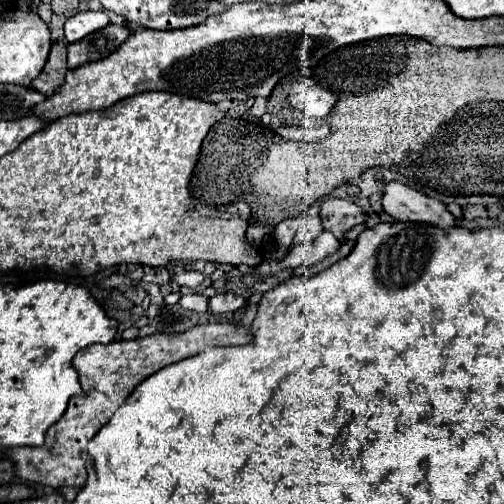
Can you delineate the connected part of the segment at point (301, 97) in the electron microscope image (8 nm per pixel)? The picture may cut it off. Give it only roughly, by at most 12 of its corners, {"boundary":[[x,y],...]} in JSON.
{"boundary":[[308,74],[294,82],[290,105],[324,119],[336,103]]}

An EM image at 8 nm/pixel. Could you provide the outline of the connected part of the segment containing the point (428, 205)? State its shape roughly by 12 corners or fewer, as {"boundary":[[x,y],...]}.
{"boundary":[[398,181],[382,207],[396,221],[456,225],[444,203]]}

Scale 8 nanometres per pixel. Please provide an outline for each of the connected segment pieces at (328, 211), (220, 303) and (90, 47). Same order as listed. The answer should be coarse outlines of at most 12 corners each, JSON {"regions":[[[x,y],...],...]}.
{"regions":[[[324,199],[320,219],[326,231],[344,241],[368,215],[352,201]],[[222,293],[210,299],[212,313],[228,313],[244,307],[244,297]],[[108,25],[68,45],[68,67],[100,61],[116,51],[130,31]]]}

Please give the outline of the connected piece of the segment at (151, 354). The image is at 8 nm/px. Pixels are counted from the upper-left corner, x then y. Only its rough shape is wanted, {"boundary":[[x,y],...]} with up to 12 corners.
{"boundary":[[238,323],[196,325],[76,353],[72,397],[42,447],[8,449],[18,477],[86,483],[86,443],[146,377],[208,345]]}

